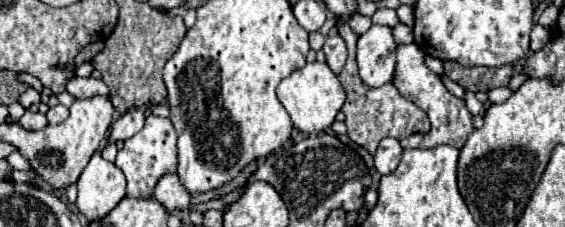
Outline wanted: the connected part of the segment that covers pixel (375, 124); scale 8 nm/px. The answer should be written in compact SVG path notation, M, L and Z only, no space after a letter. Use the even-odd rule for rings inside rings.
M344 24L344 26L340 26L340 36L346 40L346 46L348 46L348 60L342 68L342 72L338 74L338 80L346 90L346 102L342 106L342 112L346 114L344 122L348 126L350 140L356 142L358 146L366 148L370 154L374 154L378 142L386 136L400 140L400 138L406 138L406 136L416 134L416 132L428 132L430 120L428 120L426 112L420 110L414 102L402 98L392 82L388 82L388 86L380 86L380 88L368 88L362 84L362 80L358 76L358 66L356 66L358 34L354 34L348 24Z

